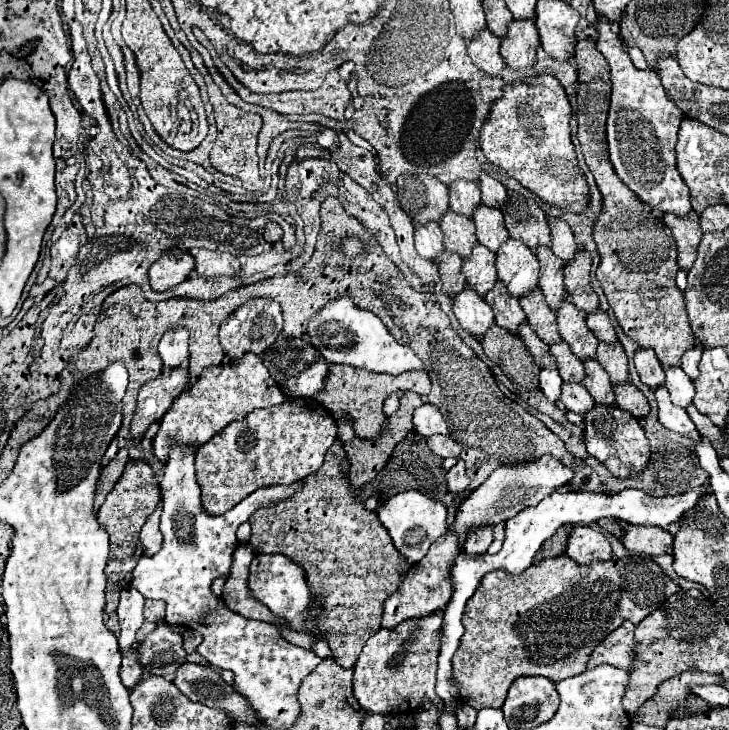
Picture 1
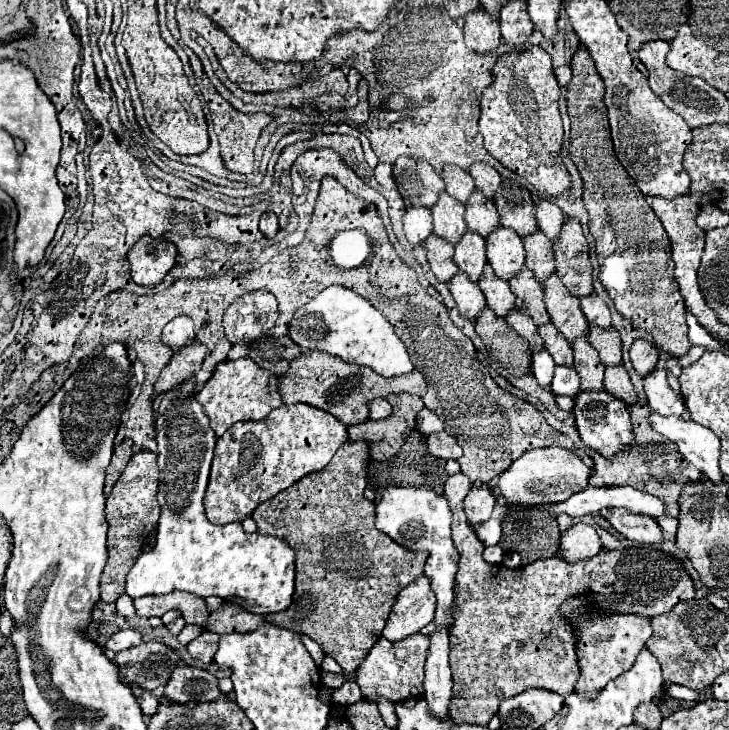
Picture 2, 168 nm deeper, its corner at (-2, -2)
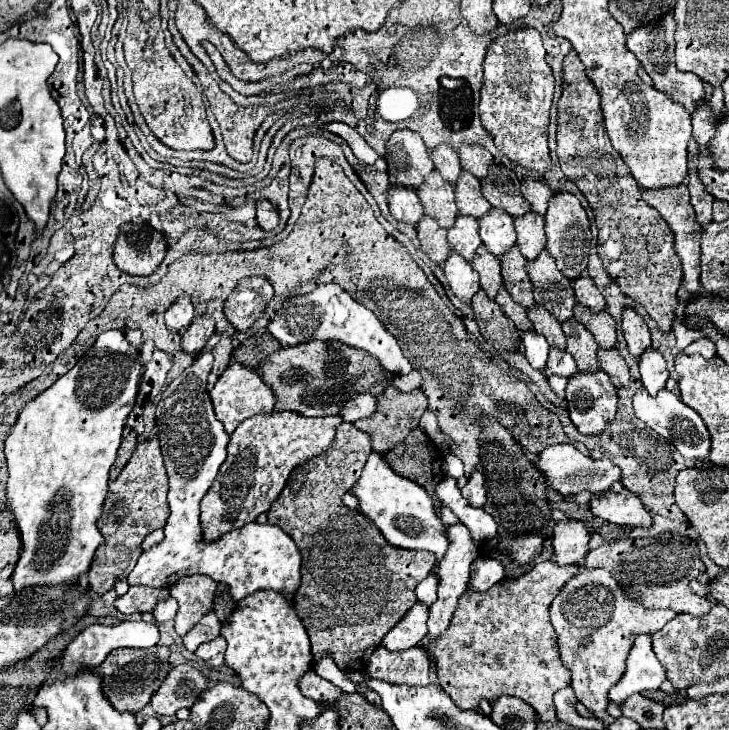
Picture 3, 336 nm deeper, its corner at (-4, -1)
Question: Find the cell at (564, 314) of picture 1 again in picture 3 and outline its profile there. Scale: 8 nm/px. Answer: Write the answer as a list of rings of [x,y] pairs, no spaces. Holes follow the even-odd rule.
[[[542,251],[534,261],[526,261],[526,271],[532,281],[534,301],[552,313],[560,323],[572,317],[572,307],[576,303],[572,281],[556,269],[554,257]]]

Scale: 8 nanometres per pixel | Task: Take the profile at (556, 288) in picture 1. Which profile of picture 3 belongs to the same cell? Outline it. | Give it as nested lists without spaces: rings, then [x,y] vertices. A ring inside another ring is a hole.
[[[526,213],[526,217],[516,217],[514,219],[514,229],[518,233],[516,245],[520,253],[526,259],[536,259],[538,253],[546,245],[546,235],[544,235],[544,217],[538,217],[538,213]]]

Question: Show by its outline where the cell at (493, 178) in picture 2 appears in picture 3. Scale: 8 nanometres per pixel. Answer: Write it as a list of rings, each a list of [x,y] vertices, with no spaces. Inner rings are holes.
[[[464,143],[458,151],[460,155],[460,163],[462,163],[462,169],[474,173],[478,179],[484,179],[486,173],[488,173],[488,167],[492,165],[492,155],[482,149],[480,145],[470,145],[470,143]]]

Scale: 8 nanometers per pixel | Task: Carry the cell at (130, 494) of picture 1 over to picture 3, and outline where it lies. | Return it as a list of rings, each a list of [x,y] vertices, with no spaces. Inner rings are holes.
[[[152,437],[138,443],[136,451],[132,453],[126,467],[120,471],[118,479],[110,481],[108,497],[104,501],[102,517],[98,521],[98,529],[104,537],[104,543],[94,553],[94,561],[88,569],[90,589],[96,595],[102,595],[114,589],[114,583],[118,577],[128,577],[128,573],[132,571],[132,567],[136,565],[142,553],[140,545],[144,537],[164,527],[164,523],[170,517],[166,493],[168,493],[168,477],[166,477],[162,453],[160,453],[160,441],[158,437]]]

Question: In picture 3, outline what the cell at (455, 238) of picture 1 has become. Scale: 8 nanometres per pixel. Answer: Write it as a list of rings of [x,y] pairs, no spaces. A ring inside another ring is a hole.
[[[438,171],[430,173],[426,181],[416,189],[418,199],[422,201],[424,213],[434,217],[440,227],[450,229],[458,215],[458,207],[454,201],[454,187],[442,179]]]

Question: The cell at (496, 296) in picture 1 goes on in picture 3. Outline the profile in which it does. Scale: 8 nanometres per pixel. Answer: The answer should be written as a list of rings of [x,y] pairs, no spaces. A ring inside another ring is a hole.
[[[480,245],[476,249],[474,261],[470,263],[478,275],[480,275],[480,287],[486,291],[486,295],[490,299],[496,297],[500,285],[502,285],[502,277],[500,277],[500,261],[498,257],[494,257],[484,245]]]

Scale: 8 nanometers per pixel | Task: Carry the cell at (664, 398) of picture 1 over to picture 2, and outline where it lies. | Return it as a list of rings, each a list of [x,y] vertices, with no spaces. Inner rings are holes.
[[[658,368],[650,376],[644,378],[644,390],[648,396],[648,406],[652,412],[660,416],[682,416],[686,406],[684,402],[670,390],[666,382],[666,370]]]

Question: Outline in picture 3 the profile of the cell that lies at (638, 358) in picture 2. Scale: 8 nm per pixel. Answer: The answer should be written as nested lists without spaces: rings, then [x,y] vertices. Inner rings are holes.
[[[626,307],[622,313],[622,333],[628,343],[628,351],[634,357],[640,357],[650,347],[650,331],[640,313]]]

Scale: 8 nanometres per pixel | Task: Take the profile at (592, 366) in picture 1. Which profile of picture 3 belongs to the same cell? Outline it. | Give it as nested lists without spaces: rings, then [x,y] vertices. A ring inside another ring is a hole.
[[[574,317],[562,323],[562,331],[566,335],[566,351],[576,359],[578,371],[598,369],[598,361],[596,361],[598,343],[594,341],[594,335]]]

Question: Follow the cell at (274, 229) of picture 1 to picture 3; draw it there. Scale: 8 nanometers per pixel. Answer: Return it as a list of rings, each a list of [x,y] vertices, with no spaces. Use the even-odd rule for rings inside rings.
[[[266,199],[256,201],[256,223],[264,231],[274,231],[278,225],[278,211]]]

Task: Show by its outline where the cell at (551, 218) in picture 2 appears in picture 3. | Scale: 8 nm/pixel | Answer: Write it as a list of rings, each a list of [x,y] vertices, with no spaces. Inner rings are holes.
[[[524,177],[522,179],[522,195],[526,197],[526,201],[530,203],[534,213],[544,215],[548,201],[552,199],[552,189],[548,185],[544,185],[542,181],[538,181],[536,177]]]

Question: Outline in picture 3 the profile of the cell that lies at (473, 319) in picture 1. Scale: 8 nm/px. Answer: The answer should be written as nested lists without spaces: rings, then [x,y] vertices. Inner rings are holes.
[[[450,253],[442,265],[444,275],[450,283],[450,289],[454,291],[454,295],[458,299],[462,299],[464,303],[470,303],[470,299],[476,295],[476,291],[480,289],[478,283],[478,273],[470,267],[470,263],[466,263],[464,257],[458,257],[458,253]]]

